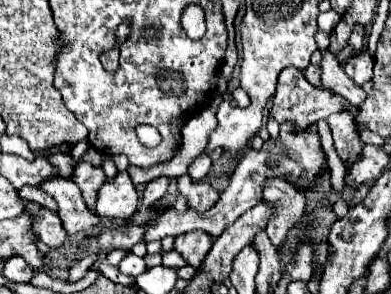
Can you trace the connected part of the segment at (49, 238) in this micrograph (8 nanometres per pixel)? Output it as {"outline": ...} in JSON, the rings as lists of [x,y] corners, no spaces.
{"outline":[[[27,201],[27,207],[25,209],[33,209],[33,213],[37,213],[37,233],[39,233],[39,239],[49,245],[49,247],[61,247],[67,233],[63,229],[63,223],[59,219],[57,213],[51,213],[49,209],[37,205],[37,203],[31,203]]]}

